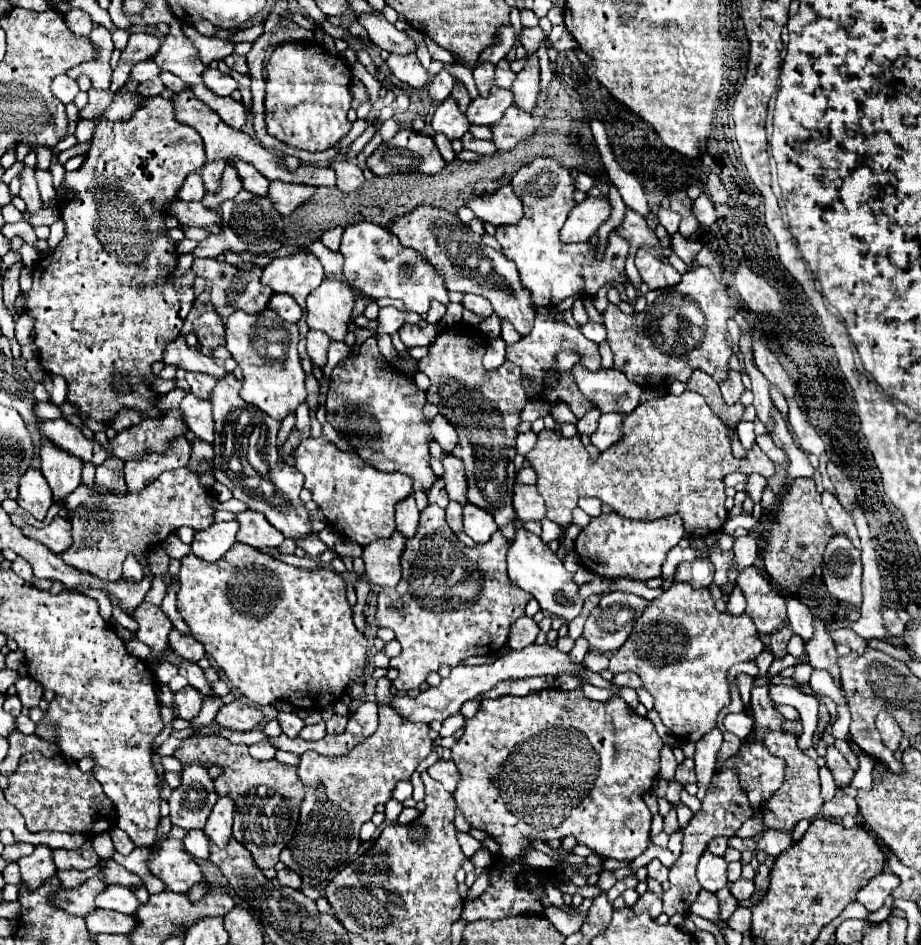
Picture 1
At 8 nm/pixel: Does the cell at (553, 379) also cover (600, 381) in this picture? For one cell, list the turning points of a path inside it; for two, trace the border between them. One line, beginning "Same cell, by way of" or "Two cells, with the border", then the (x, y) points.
Two cells, with the border (570, 371), (582, 395), (591, 399), (591, 402), (595, 402), (596, 407)

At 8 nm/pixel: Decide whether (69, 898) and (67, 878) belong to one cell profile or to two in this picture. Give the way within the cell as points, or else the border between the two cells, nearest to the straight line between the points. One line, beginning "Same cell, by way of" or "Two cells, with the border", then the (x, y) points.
Two cells, with the border (61, 889), (73, 889), (74, 887), (78, 887), (78, 885), (85, 883), (89, 878), (95, 877), (99, 872), (102, 871)

